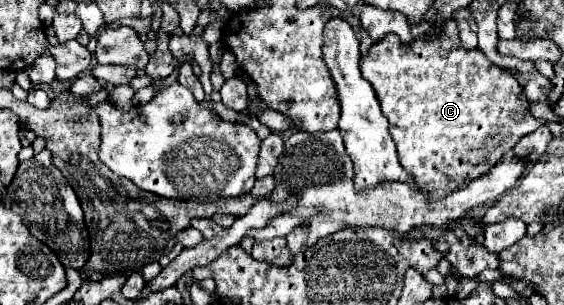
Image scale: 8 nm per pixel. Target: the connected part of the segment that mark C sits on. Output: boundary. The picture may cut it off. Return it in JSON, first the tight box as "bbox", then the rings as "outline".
{"bbox":[359,19,547,201],"outline":[[[453,19],[445,21],[445,25],[441,27],[439,37],[429,37],[429,41],[413,41],[413,43],[405,45],[405,43],[399,41],[397,35],[389,33],[387,37],[383,37],[381,41],[377,41],[377,43],[371,45],[371,49],[367,51],[367,55],[359,61],[359,69],[361,69],[361,75],[373,85],[375,95],[377,95],[377,99],[379,99],[379,103],[381,103],[381,111],[383,111],[383,115],[389,119],[389,133],[391,133],[395,145],[397,145],[401,165],[411,173],[413,183],[417,185],[417,189],[427,195],[427,201],[439,201],[439,199],[443,199],[445,195],[449,195],[449,193],[453,193],[453,191],[465,187],[465,185],[471,183],[473,179],[485,175],[491,167],[495,167],[495,165],[501,161],[501,157],[503,157],[507,151],[511,151],[511,149],[517,145],[517,141],[519,141],[523,135],[529,135],[529,133],[533,133],[537,127],[547,125],[545,119],[535,118],[529,113],[529,101],[527,101],[527,97],[525,97],[525,93],[523,93],[523,89],[521,89],[521,85],[517,83],[517,79],[515,79],[513,73],[509,73],[509,71],[505,71],[505,69],[499,69],[499,67],[495,67],[493,63],[489,63],[487,57],[485,57],[479,49],[471,49],[471,51],[469,51],[469,49],[461,49],[461,43],[457,41],[457,23],[455,23]]]}

